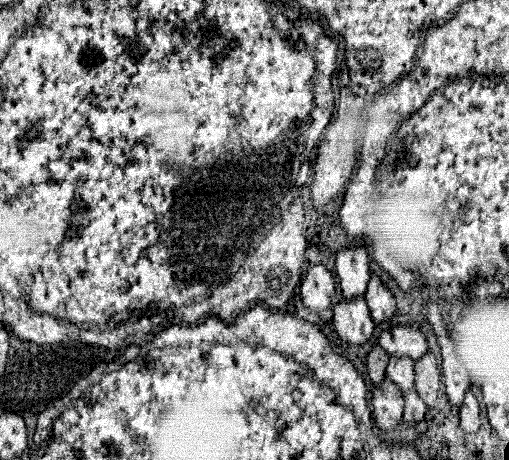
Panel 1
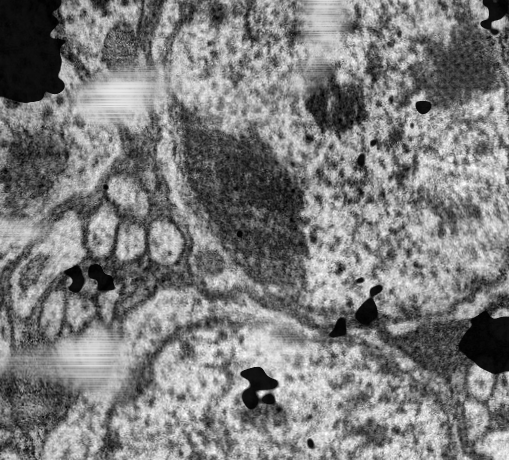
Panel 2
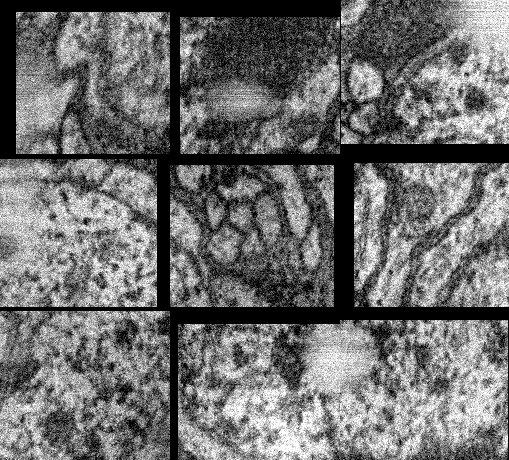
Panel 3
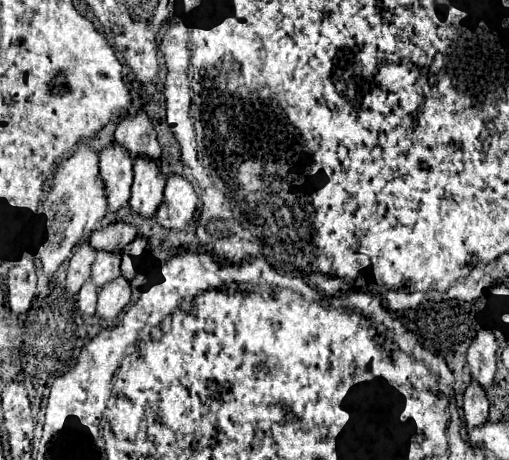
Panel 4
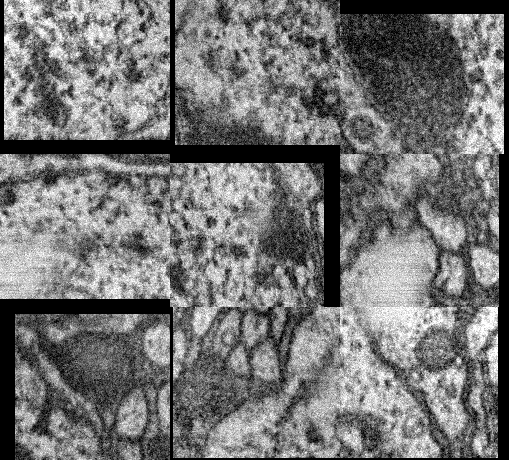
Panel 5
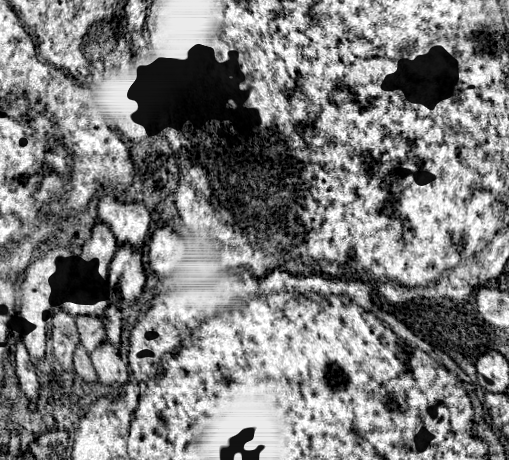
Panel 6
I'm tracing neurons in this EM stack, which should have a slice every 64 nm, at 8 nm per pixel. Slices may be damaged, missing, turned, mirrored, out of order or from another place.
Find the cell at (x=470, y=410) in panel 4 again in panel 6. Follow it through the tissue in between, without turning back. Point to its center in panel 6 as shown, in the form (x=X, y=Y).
(x=498, y=406)

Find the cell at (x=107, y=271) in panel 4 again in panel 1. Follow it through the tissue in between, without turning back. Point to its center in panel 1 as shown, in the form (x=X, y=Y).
(x=399, y=370)

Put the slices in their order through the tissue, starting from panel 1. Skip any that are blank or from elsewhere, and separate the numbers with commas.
1, 3, 6, 5, 2, 4

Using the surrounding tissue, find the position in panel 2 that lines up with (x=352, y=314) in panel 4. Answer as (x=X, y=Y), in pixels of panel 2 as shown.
(x=349, y=344)

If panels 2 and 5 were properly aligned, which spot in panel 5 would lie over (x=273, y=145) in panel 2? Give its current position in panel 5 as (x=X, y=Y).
(x=269, y=126)

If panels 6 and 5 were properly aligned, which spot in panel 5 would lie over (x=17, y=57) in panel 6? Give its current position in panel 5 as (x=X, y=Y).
(x=354, y=353)

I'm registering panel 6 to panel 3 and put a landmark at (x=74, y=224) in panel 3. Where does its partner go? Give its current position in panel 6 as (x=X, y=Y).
(x=254, y=357)

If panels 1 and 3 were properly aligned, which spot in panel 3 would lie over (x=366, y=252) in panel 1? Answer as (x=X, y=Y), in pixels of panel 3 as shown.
(x=68, y=101)

